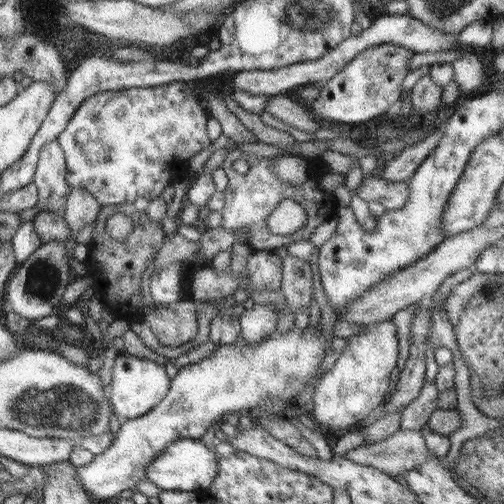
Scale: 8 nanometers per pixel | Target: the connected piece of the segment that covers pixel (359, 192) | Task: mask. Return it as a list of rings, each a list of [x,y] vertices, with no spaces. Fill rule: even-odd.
[[[381,174],[363,175],[362,184],[355,190],[356,196],[362,200],[380,202],[386,210],[402,208],[408,193],[407,181],[386,181]]]

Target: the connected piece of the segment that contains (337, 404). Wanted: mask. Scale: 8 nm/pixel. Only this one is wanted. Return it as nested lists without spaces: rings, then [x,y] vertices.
[[[393,318],[384,322],[363,325],[365,325],[363,331],[348,338],[349,343],[346,349],[339,354],[334,366],[319,378],[315,387],[313,409],[308,413],[316,422],[325,424],[333,430],[349,429],[350,426],[369,418],[370,414],[382,404],[384,396],[386,396],[388,388],[390,388],[390,374],[397,367],[398,337]]]

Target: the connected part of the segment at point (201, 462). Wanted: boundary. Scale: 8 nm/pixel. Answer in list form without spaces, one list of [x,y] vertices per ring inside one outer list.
[[[178,439],[166,447],[146,469],[146,478],[160,490],[174,492],[197,492],[208,489],[218,475],[218,458],[215,449],[210,449],[199,439]]]

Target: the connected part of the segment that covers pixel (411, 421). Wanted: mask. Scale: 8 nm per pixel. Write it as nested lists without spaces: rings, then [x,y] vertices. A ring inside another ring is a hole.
[[[426,381],[418,398],[415,398],[401,412],[399,430],[419,430],[423,428],[438,408],[438,388],[435,384]]]

